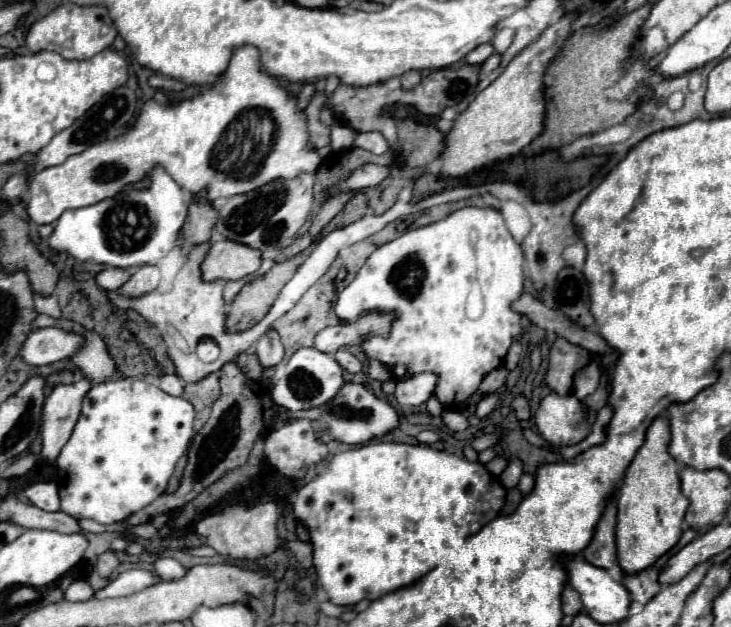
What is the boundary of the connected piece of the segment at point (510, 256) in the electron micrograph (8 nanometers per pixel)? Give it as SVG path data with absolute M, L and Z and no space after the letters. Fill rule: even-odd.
M466 206L466 208L460 208L456 212L452 212L448 218L444 220L438 220L434 224L428 224L428 226L422 226L422 228L416 228L416 230L410 230L406 234L402 234L400 238L392 240L392 242L386 242L382 246L378 246L370 256L368 260L364 262L364 266L356 272L354 280L338 294L336 298L336 304L334 304L334 314L338 316L340 322L354 322L358 320L358 316L366 314L366 312L376 312L376 310L382 310L382 312L392 312L394 314L394 320L390 324L390 334L388 336L378 336L378 334L370 334L362 340L360 344L360 350L362 354L368 358L368 360L378 360L382 362L390 374L396 378L396 380L406 380L406 378L412 378L416 374L422 374L422 372L432 372L438 376L438 382L436 382L436 388L434 388L434 396L440 400L440 404L444 408L456 408L458 406L464 406L468 402L468 398L472 398L484 376L492 370L496 370L498 366L504 364L504 356L508 354L508 348L512 346L514 340L520 340L522 338L522 322L520 322L520 314L512 310L512 302L518 300L518 296L522 296L524 292L524 254L522 254L522 248L520 244L516 244L516 240L512 238L512 234L508 232L506 224L504 224L504 218L500 214L500 210L496 208L490 208L490 206ZM418 246L424 246L424 266L418 262Z

